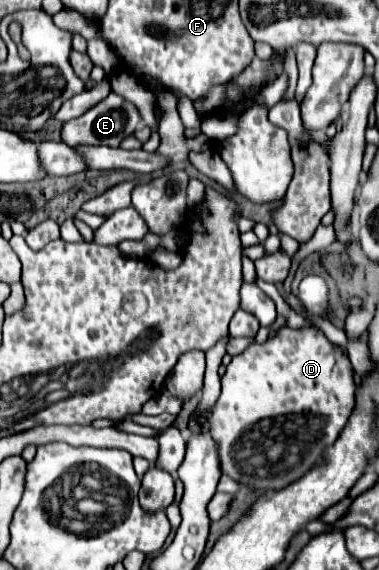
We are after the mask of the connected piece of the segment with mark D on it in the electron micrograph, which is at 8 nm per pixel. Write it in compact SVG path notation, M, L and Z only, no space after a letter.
M285 326L265 344L251 344L247 350L233 356L227 372L221 376L221 396L209 420L219 444L221 470L243 486L257 490L281 488L281 484L297 480L305 468L315 464L323 448L337 440L355 408L355 390L357 384L349 360L319 330L293 330Z

